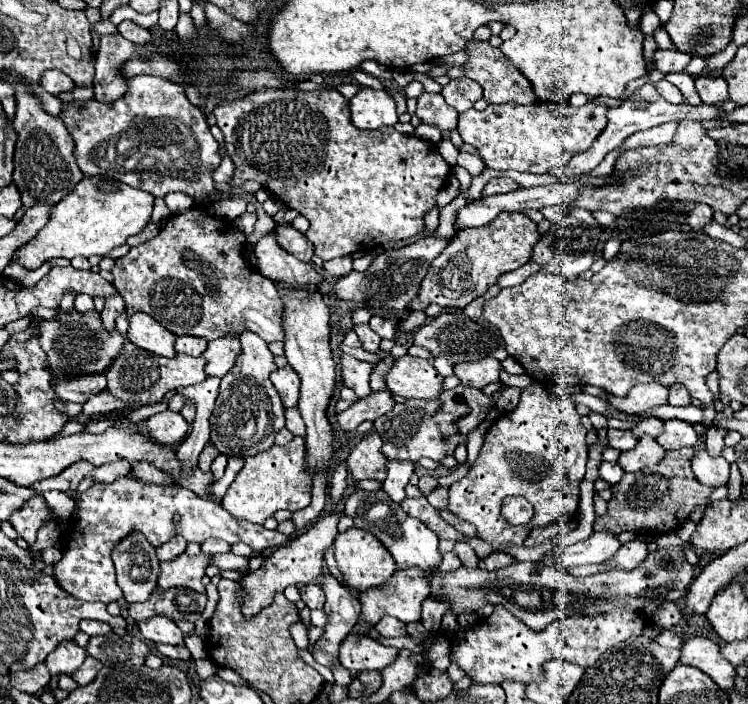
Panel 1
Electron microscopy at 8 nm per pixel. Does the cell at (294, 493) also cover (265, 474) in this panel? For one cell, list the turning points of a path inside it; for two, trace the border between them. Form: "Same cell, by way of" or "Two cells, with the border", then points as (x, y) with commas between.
Same cell, by way of (290, 492)

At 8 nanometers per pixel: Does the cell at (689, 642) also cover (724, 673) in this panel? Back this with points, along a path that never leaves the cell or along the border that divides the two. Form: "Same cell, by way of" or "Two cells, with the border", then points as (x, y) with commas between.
Same cell, by way of (707, 659)

